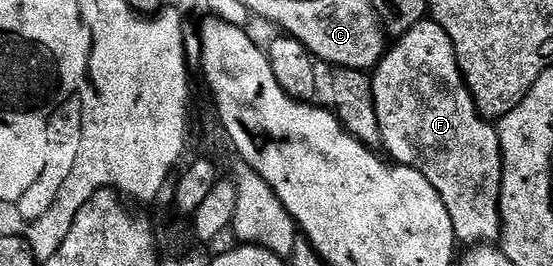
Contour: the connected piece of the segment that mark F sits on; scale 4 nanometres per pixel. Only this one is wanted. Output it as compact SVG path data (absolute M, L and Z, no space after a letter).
M423 20L411 27L382 55L382 61L378 63L372 74L370 93L372 95L376 131L378 130L379 136L382 137L383 148L391 154L389 157L399 166L407 166L416 172L420 172L424 176L424 180L428 180L428 184L432 184L432 188L442 197L442 204L446 207L446 217L452 230L454 226L455 232L466 241L466 244L477 243L481 239L478 237L482 234L482 214L478 211L478 189L481 188L482 181L486 178L486 150L497 151L499 149L498 140L495 135L495 127L474 109L474 101L461 80L461 75L458 72L458 61L454 58L454 49L444 30L437 26L433 20Z

